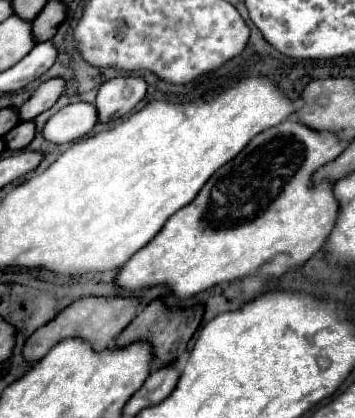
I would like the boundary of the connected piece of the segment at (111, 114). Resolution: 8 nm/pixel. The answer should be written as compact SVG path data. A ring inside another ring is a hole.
M117 77L101 85L95 107L97 107L97 121L109 123L127 115L147 91L147 83L139 77Z

